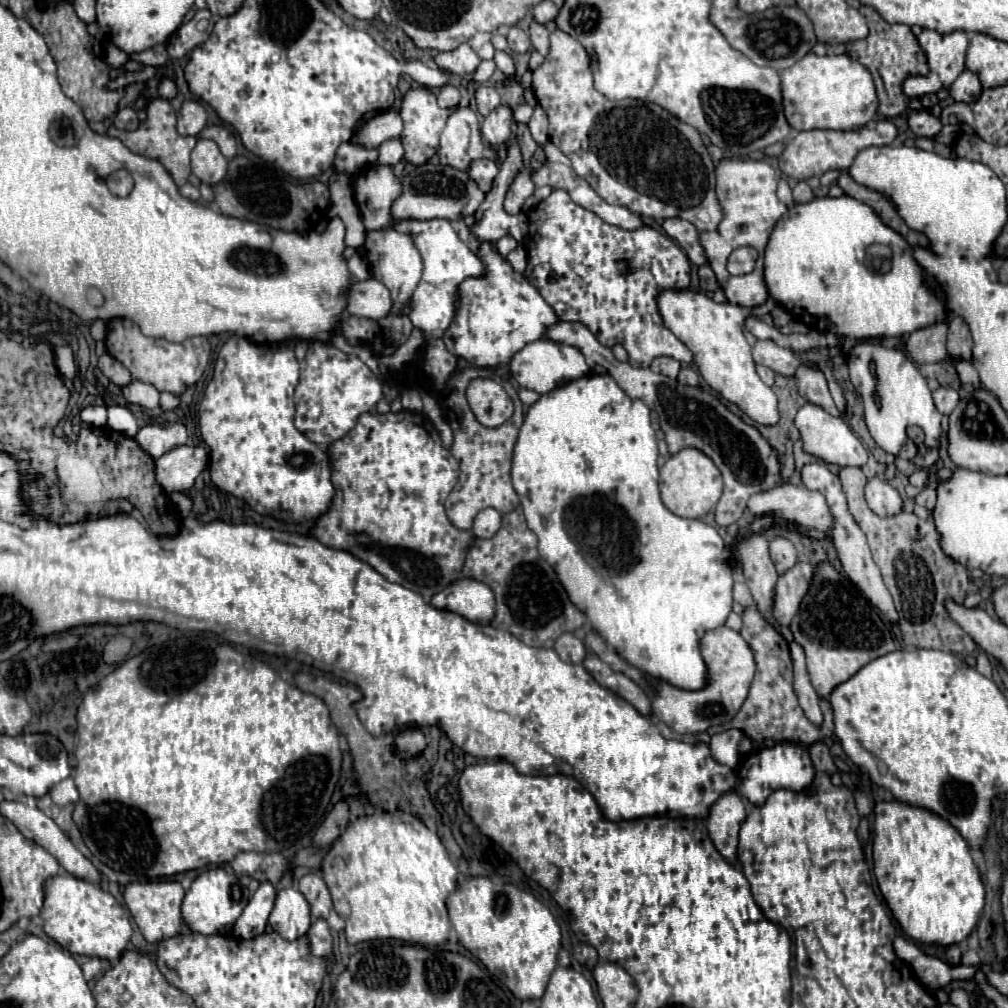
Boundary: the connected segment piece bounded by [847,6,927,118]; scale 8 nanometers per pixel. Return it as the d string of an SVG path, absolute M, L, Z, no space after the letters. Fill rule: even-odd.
M863 6L861 14L867 18L869 36L865 40L855 40L855 42L847 44L847 54L851 60L861 62L873 74L877 96L879 96L879 112L885 118L895 118L901 112L909 110L909 96L905 96L903 88L901 88L903 80L909 76L925 76L927 74L925 54L909 26L889 26L869 6Z

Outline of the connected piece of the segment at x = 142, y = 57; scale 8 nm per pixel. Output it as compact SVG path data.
M159 44L159 46L153 46L153 48L141 52L141 54L131 54L131 58L137 60L137 62L141 62L141 64L145 64L145 66L161 68L167 62L169 54L167 54L167 48L163 44Z

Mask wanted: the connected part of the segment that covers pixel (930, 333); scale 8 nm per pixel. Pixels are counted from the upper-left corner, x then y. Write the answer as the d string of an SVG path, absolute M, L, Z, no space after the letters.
M939 322L939 324L911 332L905 342L905 348L913 358L913 362L933 364L947 358L945 342L947 342L947 324Z

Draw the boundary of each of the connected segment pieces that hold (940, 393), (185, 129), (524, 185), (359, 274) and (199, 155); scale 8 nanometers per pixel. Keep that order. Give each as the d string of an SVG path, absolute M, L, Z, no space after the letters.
M939 386L939 388L933 392L933 402L935 402L935 406L939 408L939 412L951 414L951 410L959 404L959 394L957 394L953 388L943 388L943 386Z
M185 100L183 106L181 106L181 112L179 112L179 118L177 118L177 130L179 134L187 134L187 136L197 136L203 128L205 128L205 122L207 122L207 112L203 108L201 102L197 100Z
M519 172L509 190L507 190L507 196L505 196L505 212L507 214L519 214L521 212L521 206L523 202L535 192L535 184L531 180L531 172Z
M353 254L349 258L349 270L355 276L355 280L367 280L369 278L369 266L361 254Z
M199 138L191 152L191 172L205 184L215 186L227 172L227 160L213 140Z

